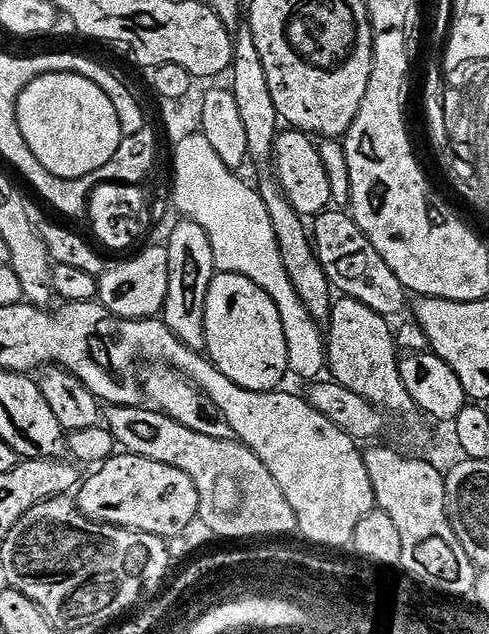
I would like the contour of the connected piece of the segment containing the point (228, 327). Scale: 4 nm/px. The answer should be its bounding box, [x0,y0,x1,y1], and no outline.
[204,273,289,391]

